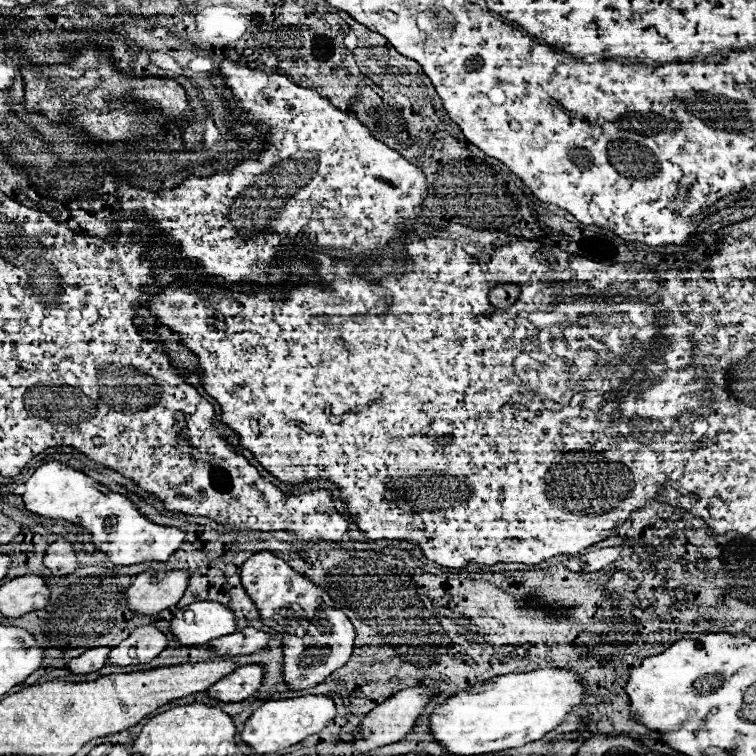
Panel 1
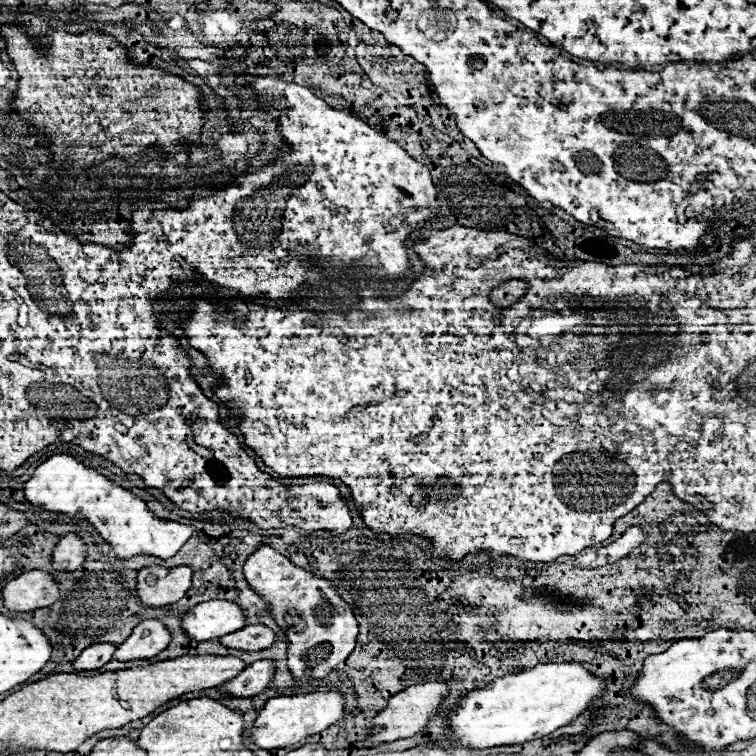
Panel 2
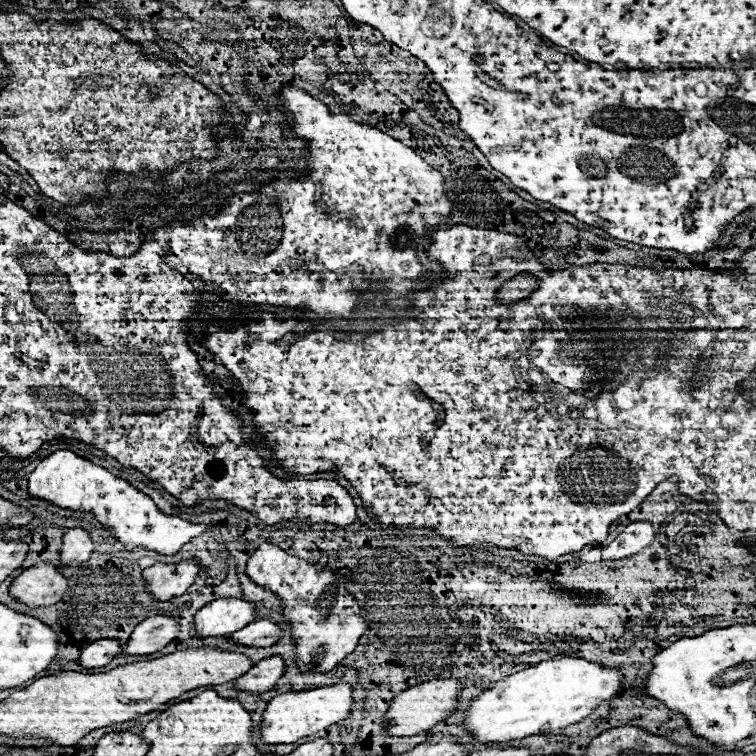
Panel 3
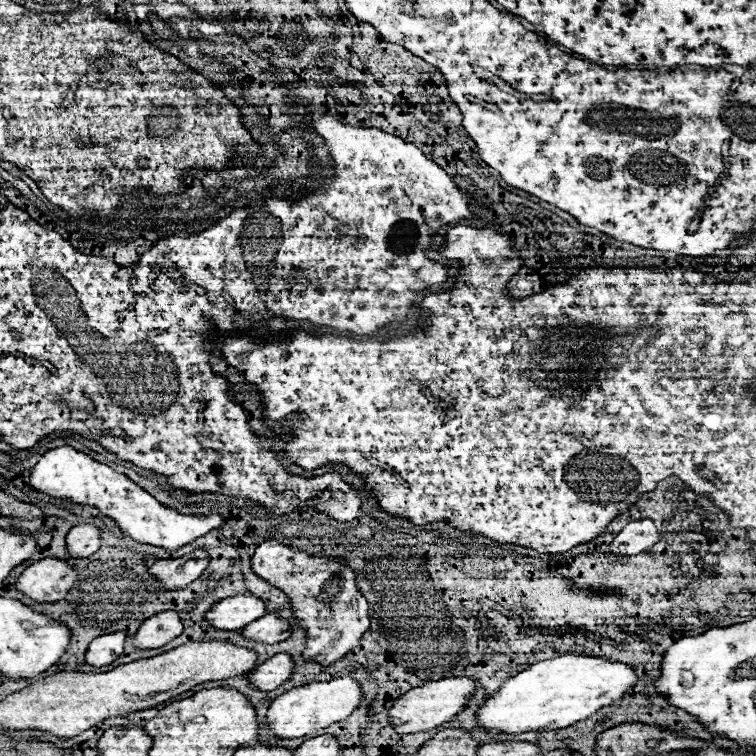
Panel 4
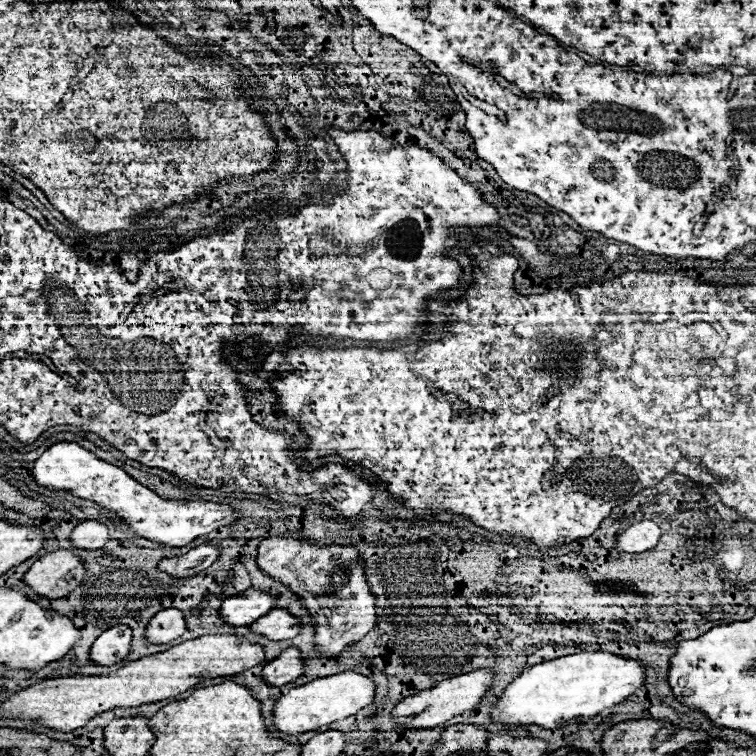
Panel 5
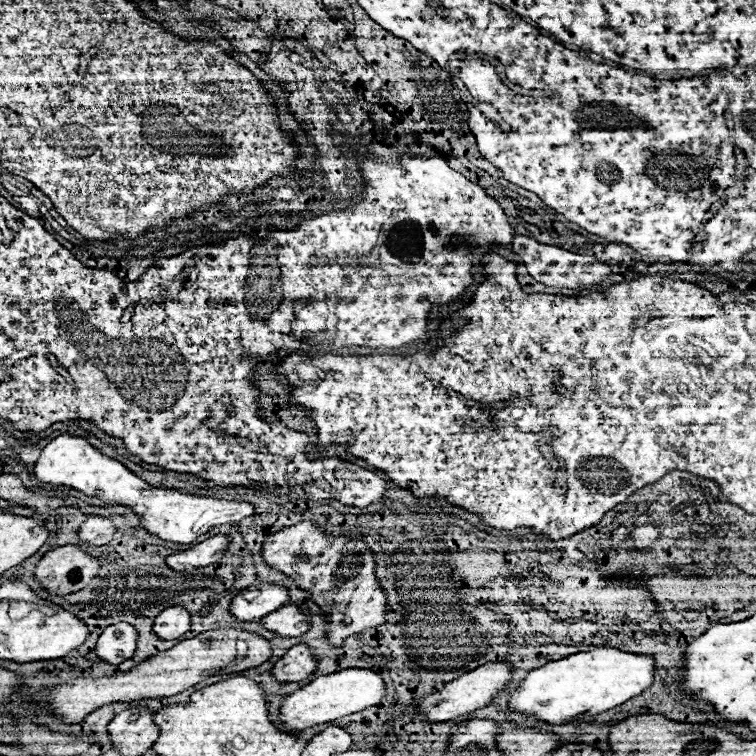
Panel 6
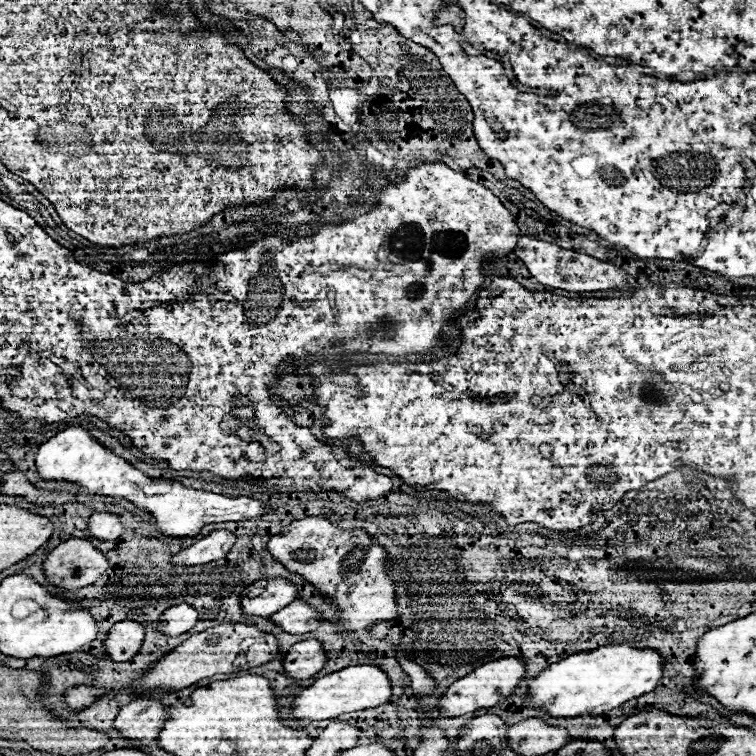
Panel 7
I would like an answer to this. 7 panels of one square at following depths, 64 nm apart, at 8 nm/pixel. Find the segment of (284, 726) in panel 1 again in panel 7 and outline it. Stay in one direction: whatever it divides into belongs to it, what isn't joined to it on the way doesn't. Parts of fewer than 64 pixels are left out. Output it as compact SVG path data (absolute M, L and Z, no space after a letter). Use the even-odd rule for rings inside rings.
M356 664L356 666L346 666L338 672L326 674L324 678L318 678L312 686L304 688L292 704L294 716L298 720L326 720L326 718L340 718L346 712L356 712L364 708L376 708L386 702L390 702L392 696L392 682L382 672L378 666L372 664Z

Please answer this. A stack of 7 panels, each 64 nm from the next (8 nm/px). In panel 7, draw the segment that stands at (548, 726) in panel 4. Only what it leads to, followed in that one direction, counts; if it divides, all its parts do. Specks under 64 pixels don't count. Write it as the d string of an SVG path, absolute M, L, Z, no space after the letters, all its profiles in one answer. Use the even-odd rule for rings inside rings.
M610 644L590 652L572 654L538 676L528 680L530 698L534 706L544 708L556 718L598 716L606 710L618 708L632 698L640 698L656 688L664 674L664 658L658 650L632 648L628 644Z

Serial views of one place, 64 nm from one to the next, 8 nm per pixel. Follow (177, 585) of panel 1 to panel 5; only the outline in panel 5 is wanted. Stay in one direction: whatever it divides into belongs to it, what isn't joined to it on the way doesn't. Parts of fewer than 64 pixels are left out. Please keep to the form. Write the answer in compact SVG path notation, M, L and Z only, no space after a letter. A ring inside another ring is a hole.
M212 542L200 544L196 548L192 548L190 552L182 554L182 556L174 556L174 558L164 558L158 568L170 576L176 578L188 578L188 576L196 576L198 572L206 570L208 566L212 566L220 556L220 548Z

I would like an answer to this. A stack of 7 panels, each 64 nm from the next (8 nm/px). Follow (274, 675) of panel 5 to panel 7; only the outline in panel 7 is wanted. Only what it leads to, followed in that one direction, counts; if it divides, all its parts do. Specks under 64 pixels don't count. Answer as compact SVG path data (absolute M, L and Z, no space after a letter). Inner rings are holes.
M304 640L294 644L286 658L284 658L284 670L298 680L312 678L316 672L322 670L322 666L328 662L326 652L322 648L322 642L318 640Z

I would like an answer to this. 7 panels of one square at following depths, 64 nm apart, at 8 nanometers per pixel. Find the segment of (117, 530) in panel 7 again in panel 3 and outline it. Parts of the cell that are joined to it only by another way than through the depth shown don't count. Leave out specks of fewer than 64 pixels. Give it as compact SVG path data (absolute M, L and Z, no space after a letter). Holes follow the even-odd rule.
M70 528L64 534L62 550L60 550L60 566L78 566L90 558L94 550L94 542L88 530Z

